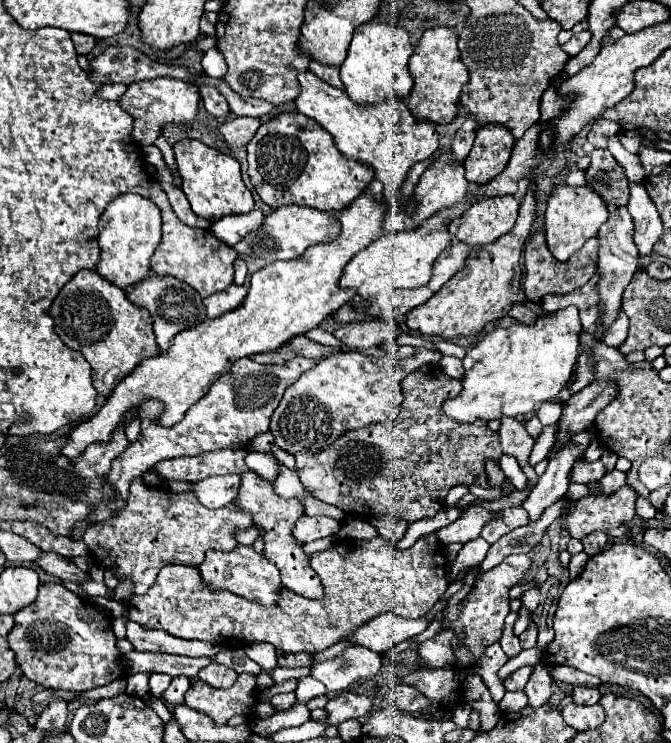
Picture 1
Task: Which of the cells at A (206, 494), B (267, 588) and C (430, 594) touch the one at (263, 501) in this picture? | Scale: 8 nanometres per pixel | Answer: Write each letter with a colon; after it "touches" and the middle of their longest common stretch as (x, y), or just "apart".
A: touches (238, 488)
B: touches (276, 567)
C: touches (320, 583)

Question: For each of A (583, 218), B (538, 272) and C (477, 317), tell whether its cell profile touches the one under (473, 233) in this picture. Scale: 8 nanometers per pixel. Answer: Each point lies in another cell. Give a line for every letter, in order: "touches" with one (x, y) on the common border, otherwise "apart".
A: apart
B: apart
C: touches (507, 231)

